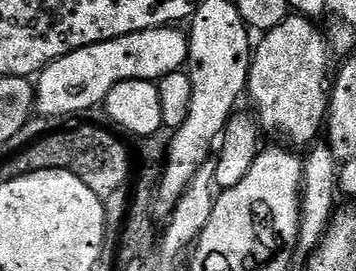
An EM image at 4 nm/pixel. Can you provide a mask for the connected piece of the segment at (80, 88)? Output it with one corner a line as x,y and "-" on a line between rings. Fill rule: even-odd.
180,28
143,30
130,36
83,46
44,67
35,79
34,110
45,119
64,118
67,114
80,114
91,106
105,101
112,89
136,78
143,82
156,82
167,74
175,74
187,63
188,39

